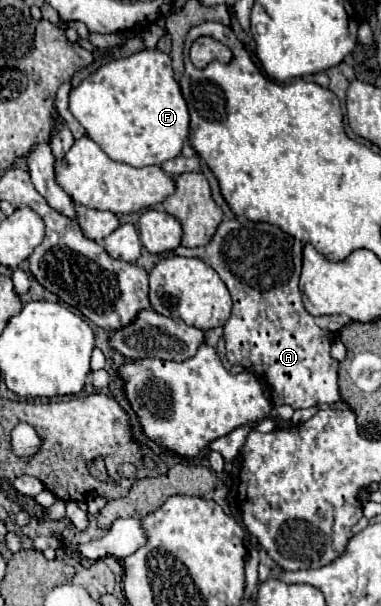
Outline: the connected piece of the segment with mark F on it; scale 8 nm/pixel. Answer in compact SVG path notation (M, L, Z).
M158 48L140 50L128 58L112 60L92 72L70 92L68 104L72 116L82 124L86 134L116 162L126 162L130 166L142 168L152 164L162 164L180 154L184 140L188 138L188 106L180 94L180 86L172 74L172 58Z

